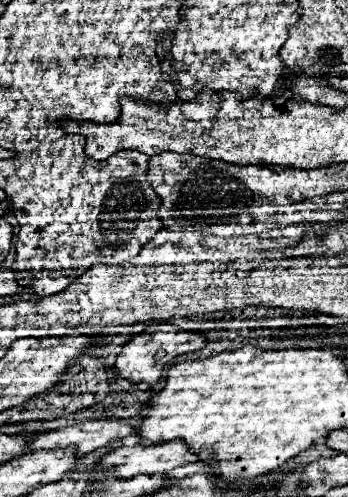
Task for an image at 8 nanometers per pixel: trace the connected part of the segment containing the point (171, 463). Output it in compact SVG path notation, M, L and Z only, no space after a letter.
M172 440L172 442L158 442L158 444L136 444L132 448L118 446L110 450L100 466L108 468L114 466L118 472L118 478L128 478L136 474L160 474L170 472L176 466L184 466L188 462L198 462L198 456L192 454L184 442Z

